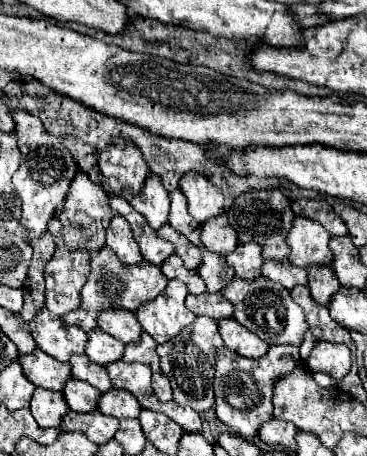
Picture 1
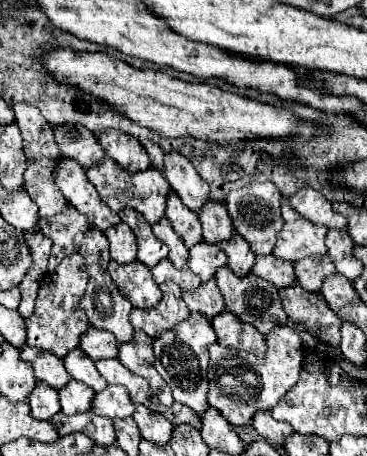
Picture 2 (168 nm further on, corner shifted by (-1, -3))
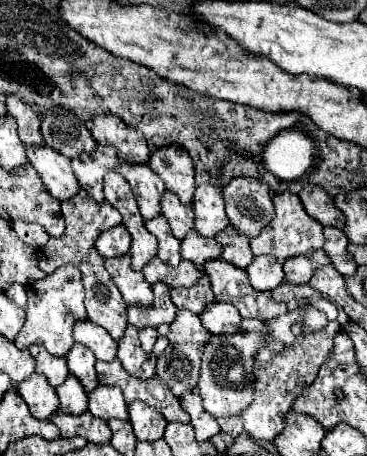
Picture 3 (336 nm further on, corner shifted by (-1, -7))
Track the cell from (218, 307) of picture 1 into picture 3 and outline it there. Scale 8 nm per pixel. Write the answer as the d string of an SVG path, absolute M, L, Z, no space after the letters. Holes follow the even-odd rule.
M203 275L191 289L171 289L171 299L177 309L189 309L191 313L199 313L203 307L215 301L207 275Z

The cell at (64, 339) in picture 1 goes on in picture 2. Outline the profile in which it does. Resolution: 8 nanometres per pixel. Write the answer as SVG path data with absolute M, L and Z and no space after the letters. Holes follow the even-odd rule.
M79 253L65 257L53 273L47 273L39 281L35 311L33 311L33 315L29 315L25 319L29 347L39 347L57 357L65 357L67 351L71 351L79 345L83 331L89 327L87 315L83 313L83 309L79 309L79 303L85 295L85 287L87 287L87 269L85 269L85 261Z

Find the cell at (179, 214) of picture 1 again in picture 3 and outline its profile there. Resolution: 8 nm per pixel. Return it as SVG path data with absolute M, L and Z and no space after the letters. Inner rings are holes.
M165 191L161 197L161 213L167 217L171 233L177 239L185 239L187 233L193 229L193 207L183 205L171 191Z

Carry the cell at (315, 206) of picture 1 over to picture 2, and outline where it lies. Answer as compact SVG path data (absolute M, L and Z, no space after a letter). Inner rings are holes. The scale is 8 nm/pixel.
M303 187L299 189L291 199L289 199L291 207L301 213L305 219L309 219L311 223L323 225L327 229L345 229L347 227L347 219L339 213L335 213L331 209L331 203L315 189L311 187Z

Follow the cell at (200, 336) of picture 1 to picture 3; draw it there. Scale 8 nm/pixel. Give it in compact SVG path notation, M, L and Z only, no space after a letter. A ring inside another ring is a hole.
M181 309L177 313L177 319L169 325L169 333L167 333L169 345L157 359L157 375L159 375L159 379L163 379L163 383L167 383L167 387L171 387L171 393L177 399L181 399L183 393L187 393L187 391L195 391L195 387L199 383L201 355L203 355L203 349L205 349L209 337L211 337L211 333L203 327L203 323L199 323L199 315L195 315L191 311Z

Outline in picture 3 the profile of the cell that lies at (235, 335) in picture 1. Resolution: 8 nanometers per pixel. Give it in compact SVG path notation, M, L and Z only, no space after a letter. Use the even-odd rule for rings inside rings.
M211 303L205 307L205 311L199 315L205 329L213 335L235 335L239 331L241 315L235 305L231 303Z

